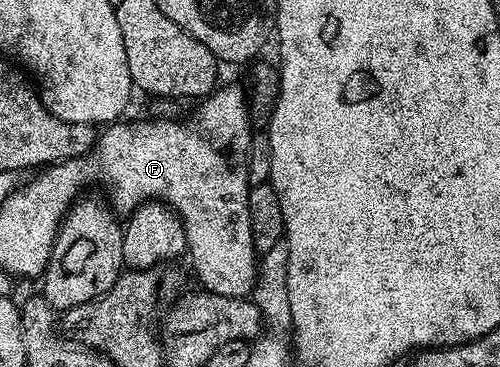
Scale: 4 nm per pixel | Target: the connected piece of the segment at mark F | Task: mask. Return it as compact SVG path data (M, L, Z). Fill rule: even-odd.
M230 84L227 88L223 86L215 87L209 96L201 101L202 104L195 110L194 116L186 120L186 124L181 124L178 120L166 120L163 124L122 124L116 122L109 125L97 137L96 145L90 153L84 157L69 157L57 164L43 169L38 175L42 184L66 184L66 188L58 188L58 192L70 192L74 188L74 193L78 196L86 189L85 187L100 174L101 182L110 189L112 194L111 207L120 214L129 214L143 202L161 202L167 208L174 209L178 214L179 220L182 221L186 231L186 247L188 249L188 260L194 263L194 272L198 275L198 280L203 289L207 292L215 292L221 296L241 296L249 297L253 293L256 283L256 253L254 250L254 231L250 225L250 211L248 210L248 198L250 197L251 185L246 183L246 156L250 152L250 141L252 139L252 121L250 118L250 109L248 107L248 96L245 91L241 92L236 85Z

